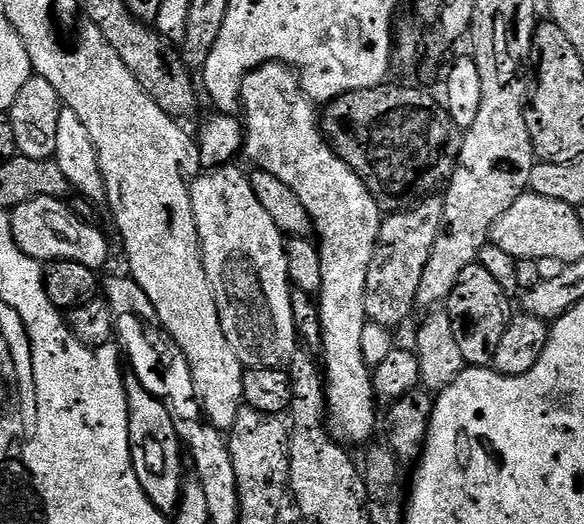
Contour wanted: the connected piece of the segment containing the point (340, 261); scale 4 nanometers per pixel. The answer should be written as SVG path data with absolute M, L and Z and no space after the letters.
M263 64L262 66L258 66L244 80L244 85L240 91L240 102L243 108L242 123L243 127L246 129L246 139L243 141L242 149L243 155L248 155L252 160L260 160L259 167L263 169L263 171L274 174L276 178L281 179L282 182L286 182L286 186L290 186L290 188L294 190L294 194L298 195L303 206L306 207L307 214L313 222L315 235L317 237L320 236L320 240L318 239L318 247L321 256L322 282L318 293L318 303L320 306L320 317L322 318L323 338L320 346L321 349L324 348L322 366L325 373L325 396L328 402L326 419L332 437L346 446L353 446L352 444L366 441L373 434L374 426L376 424L376 407L378 407L378 401L376 393L373 390L373 371L371 365L365 362L364 351L362 350L362 333L367 324L367 321L362 319L362 313L364 310L364 291L366 290L367 271L369 270L370 260L373 257L374 246L376 245L377 236L380 233L381 222L384 216L381 208L377 206L376 199L369 194L368 187L361 182L358 176L354 174L348 166L346 166L344 160L333 151L331 144L325 139L321 121L318 119L317 105L306 95L306 93L304 93L304 87L300 84L300 78L295 68L290 68L286 64Z

